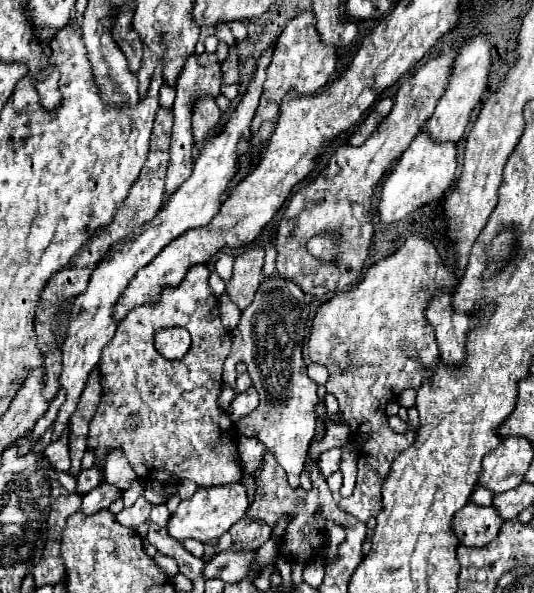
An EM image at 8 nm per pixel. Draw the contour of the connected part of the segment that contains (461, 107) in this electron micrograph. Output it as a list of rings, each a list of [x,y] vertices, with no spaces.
[[[478,34],[476,38],[472,38],[470,42],[466,42],[456,58],[448,88],[444,92],[444,96],[440,98],[432,118],[426,122],[424,130],[432,134],[434,140],[454,140],[458,142],[464,134],[466,134],[466,126],[470,122],[470,114],[476,108],[476,104],[480,102],[486,84],[488,84],[488,72],[492,66],[492,36],[490,34]]]

